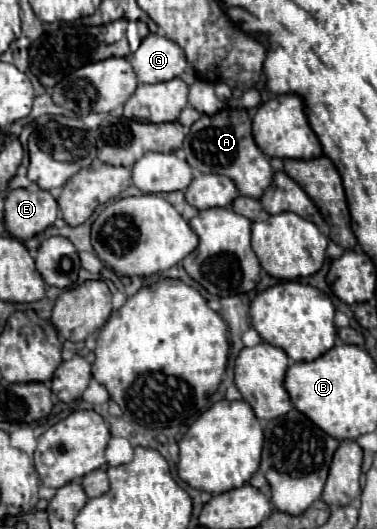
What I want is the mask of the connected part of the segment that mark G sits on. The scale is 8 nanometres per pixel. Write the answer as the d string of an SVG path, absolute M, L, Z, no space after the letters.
M150 33L136 53L128 55L140 83L162 83L180 77L186 69L182 47L164 35Z

